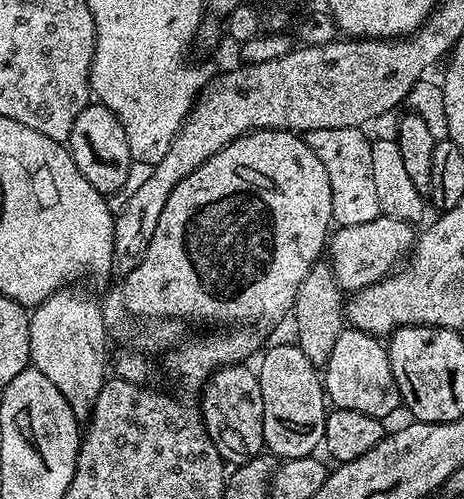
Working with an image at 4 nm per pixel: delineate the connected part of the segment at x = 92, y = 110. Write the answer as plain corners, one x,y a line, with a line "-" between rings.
102,102
88,103
87,107
81,110
81,114
77,114
71,136
65,143
71,149
71,157
77,170
97,191
110,194
124,191
128,187
133,161
129,154
123,123
118,115
106,108

